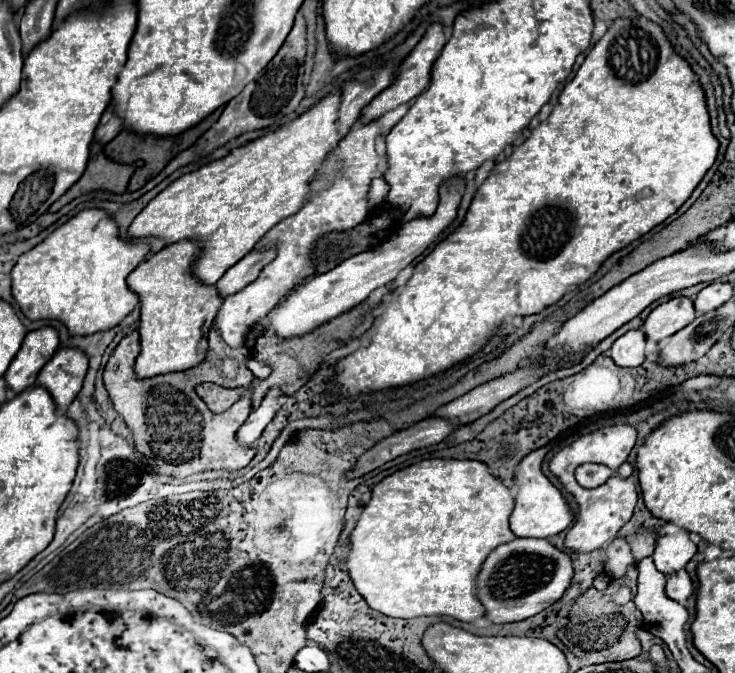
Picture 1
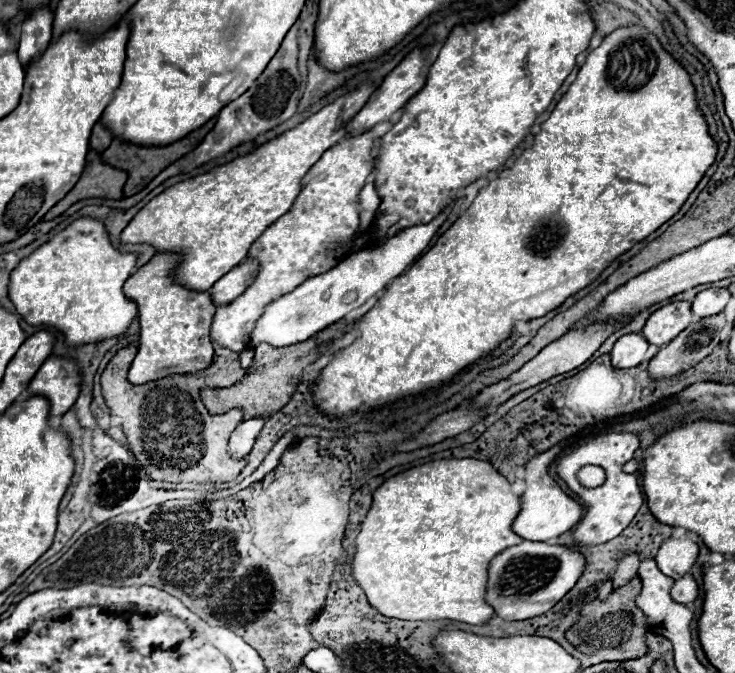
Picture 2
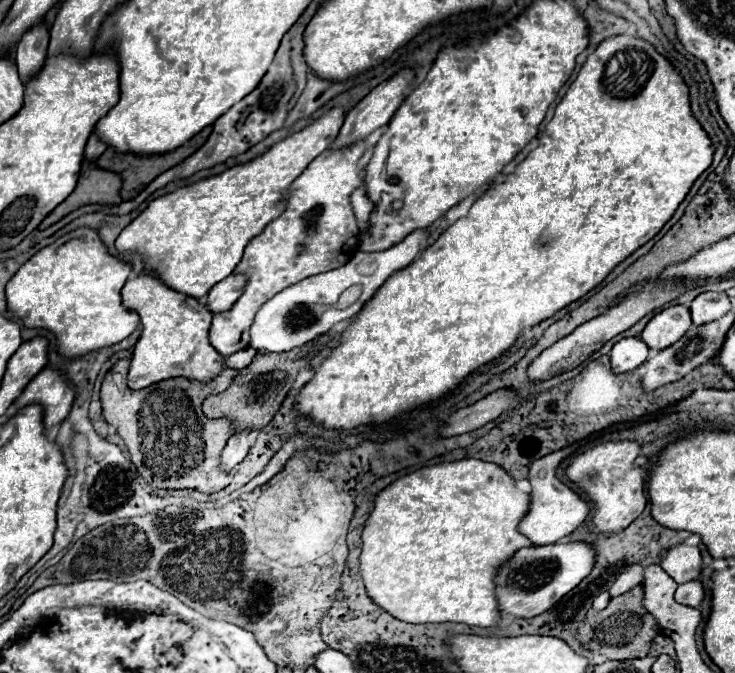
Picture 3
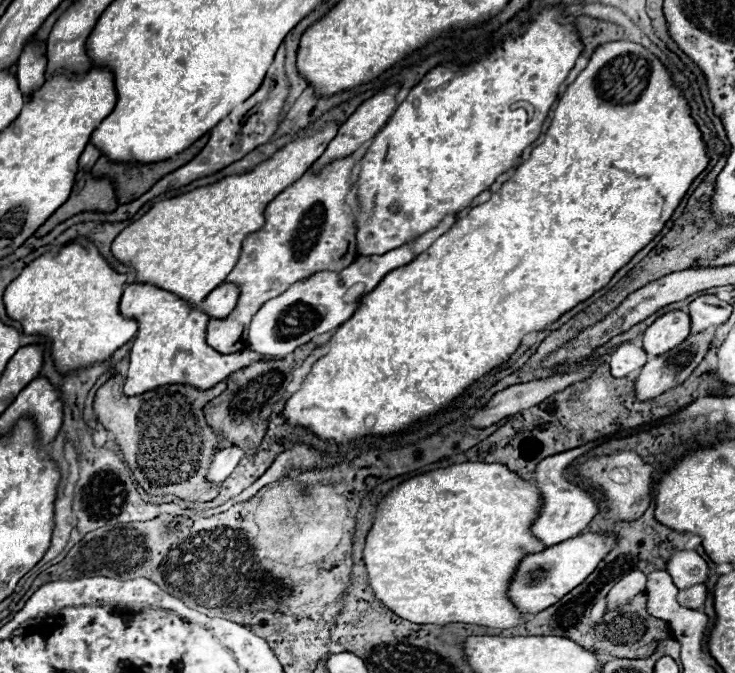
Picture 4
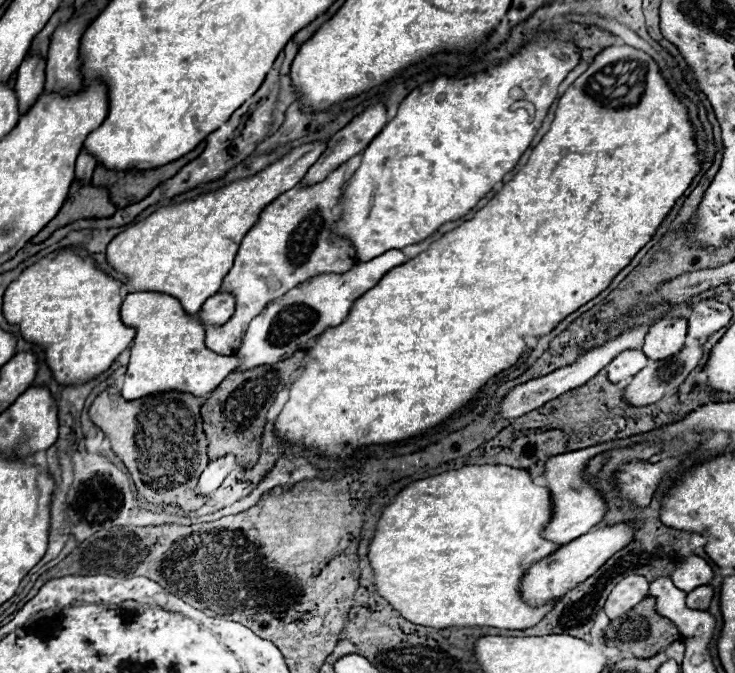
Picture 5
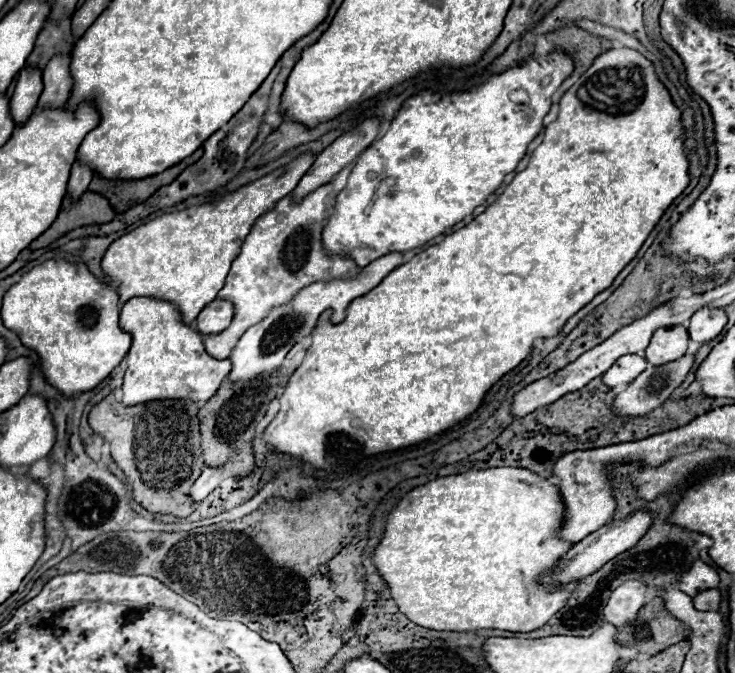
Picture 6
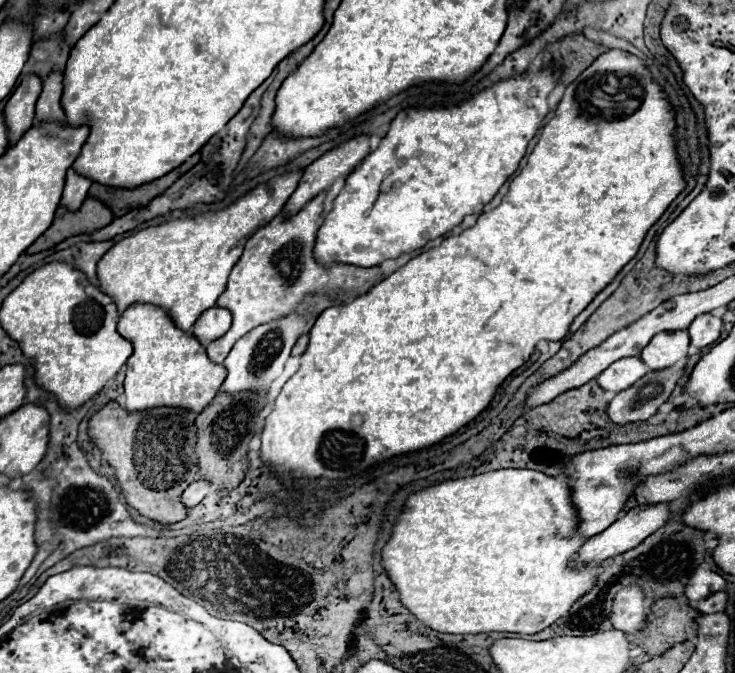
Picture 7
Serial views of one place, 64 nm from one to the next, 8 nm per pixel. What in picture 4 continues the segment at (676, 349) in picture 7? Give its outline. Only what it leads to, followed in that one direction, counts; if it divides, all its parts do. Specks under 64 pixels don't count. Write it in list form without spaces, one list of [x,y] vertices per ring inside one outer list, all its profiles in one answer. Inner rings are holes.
[[[682,310],[666,312],[644,330],[642,334],[644,350],[648,354],[660,356],[678,346],[688,334],[690,334],[690,316]]]

